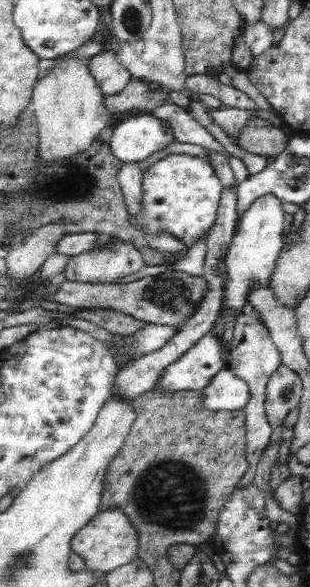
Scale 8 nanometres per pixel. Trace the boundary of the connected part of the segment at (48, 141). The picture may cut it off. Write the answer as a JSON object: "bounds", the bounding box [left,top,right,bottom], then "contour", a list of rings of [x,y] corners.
{"bounds":[29,57,109,163],"contour":[[[69,57],[67,61],[59,61],[55,69],[35,81],[29,105],[38,121],[40,161],[51,163],[85,153],[109,119],[104,97],[91,75],[88,59]]]}

